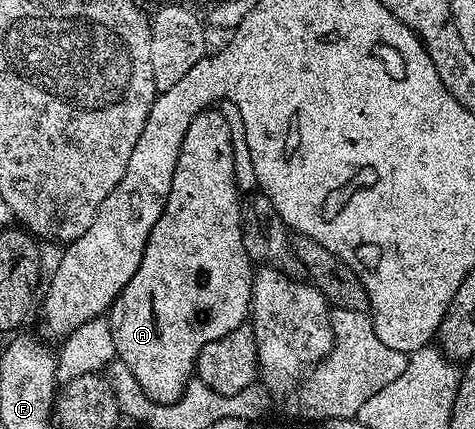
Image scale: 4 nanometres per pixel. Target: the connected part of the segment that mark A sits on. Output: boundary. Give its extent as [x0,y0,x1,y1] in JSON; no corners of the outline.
[108,108,255,402]

